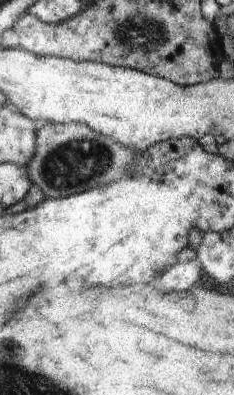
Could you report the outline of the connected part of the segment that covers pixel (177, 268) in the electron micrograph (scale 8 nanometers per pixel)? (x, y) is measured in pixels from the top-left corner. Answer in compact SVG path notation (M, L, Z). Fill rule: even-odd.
M198 260L191 262L177 262L166 272L160 274L160 281L154 281L154 287L162 293L170 293L170 291L188 291L192 289L192 285L202 277L202 269Z

